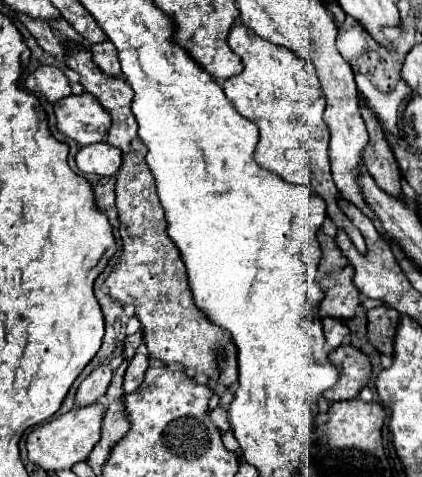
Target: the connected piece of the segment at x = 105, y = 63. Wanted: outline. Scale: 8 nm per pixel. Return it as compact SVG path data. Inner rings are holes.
M106 39L102 43L94 43L90 47L92 51L92 61L108 75L112 77L122 77L122 69L120 69L120 61L118 61L118 51L114 49L112 41Z

